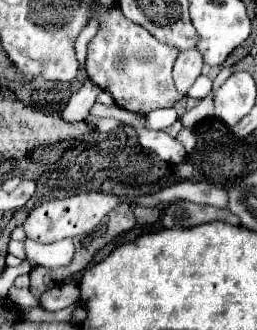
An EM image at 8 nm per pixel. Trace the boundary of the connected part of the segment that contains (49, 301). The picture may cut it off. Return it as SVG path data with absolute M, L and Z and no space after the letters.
M67 281L67 283L57 283L55 287L47 289L41 297L41 307L47 309L47 311L59 311L59 309L65 309L73 303L79 301L79 285L73 283L73 281Z

